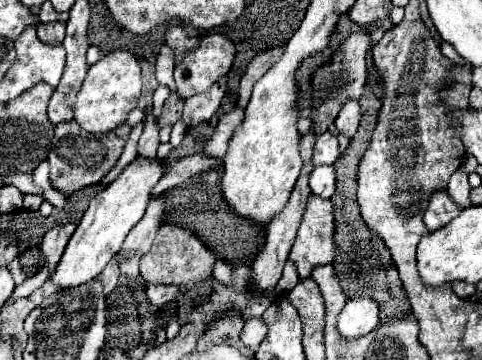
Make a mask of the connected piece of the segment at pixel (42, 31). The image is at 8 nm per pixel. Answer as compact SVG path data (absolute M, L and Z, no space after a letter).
M47 23L37 27L37 37L49 45L61 45L65 39L65 23Z

